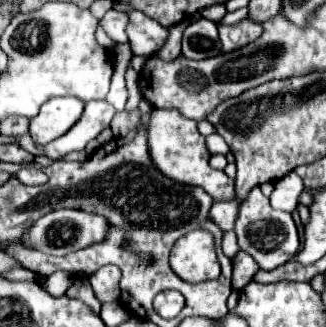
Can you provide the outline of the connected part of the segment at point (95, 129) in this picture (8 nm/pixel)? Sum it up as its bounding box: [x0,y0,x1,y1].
[19,101,115,161]

